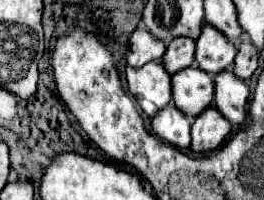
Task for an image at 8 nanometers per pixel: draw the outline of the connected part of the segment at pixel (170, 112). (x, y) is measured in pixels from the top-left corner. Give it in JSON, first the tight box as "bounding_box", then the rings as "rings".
{"bounding_box":[152,102,194,150],"rings":[[[172,102],[162,108],[152,120],[152,132],[160,136],[164,142],[186,150],[190,146],[190,126],[194,118],[184,116]]]}

